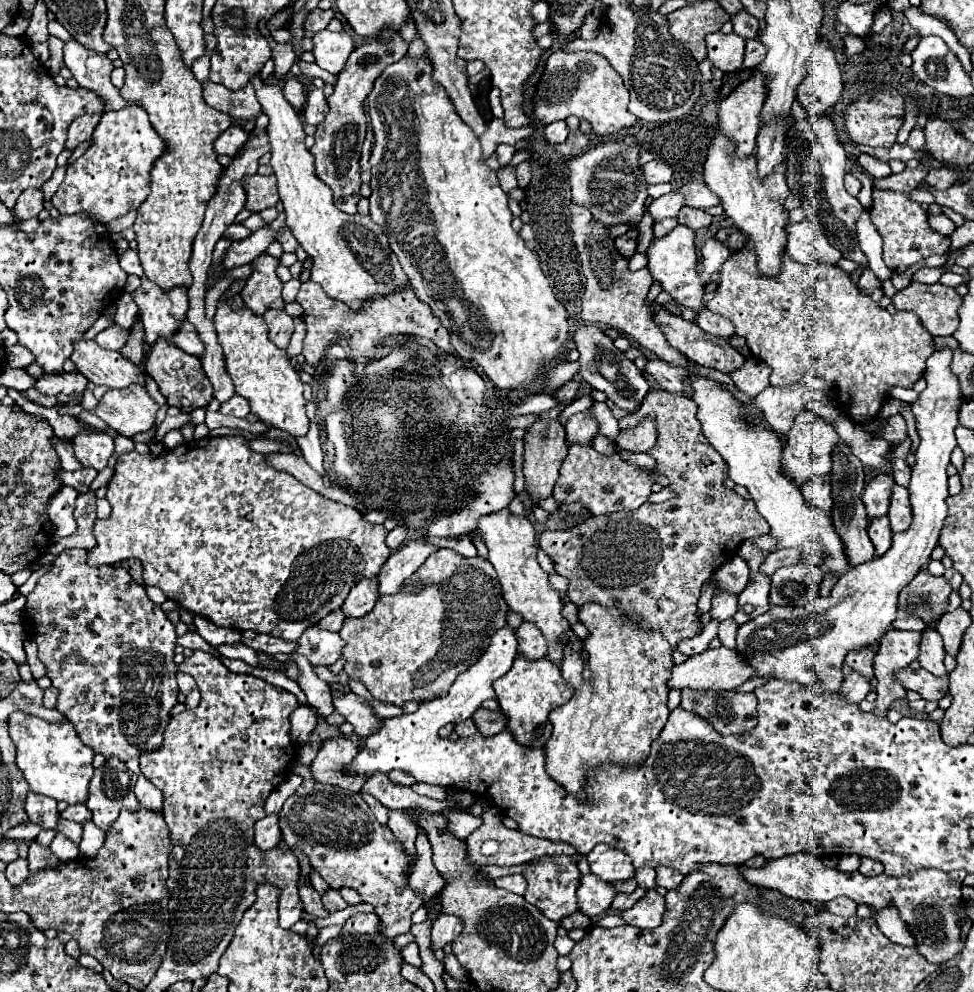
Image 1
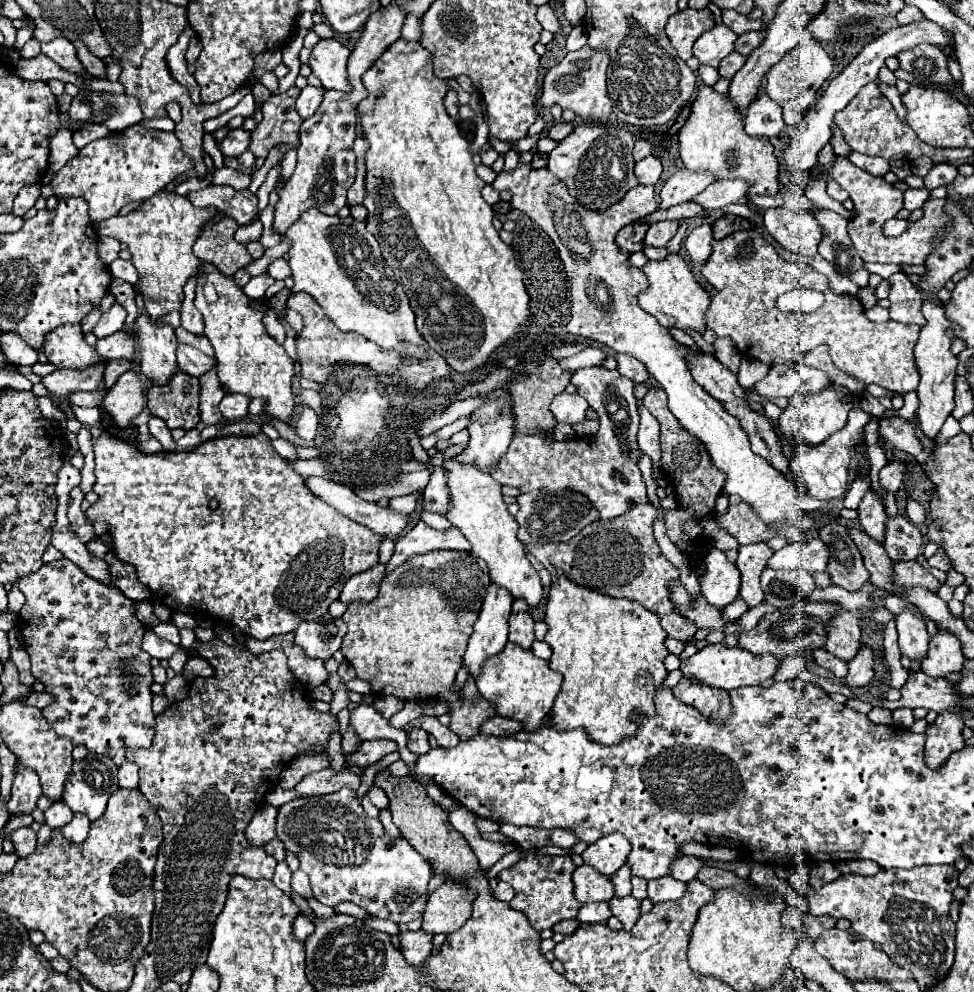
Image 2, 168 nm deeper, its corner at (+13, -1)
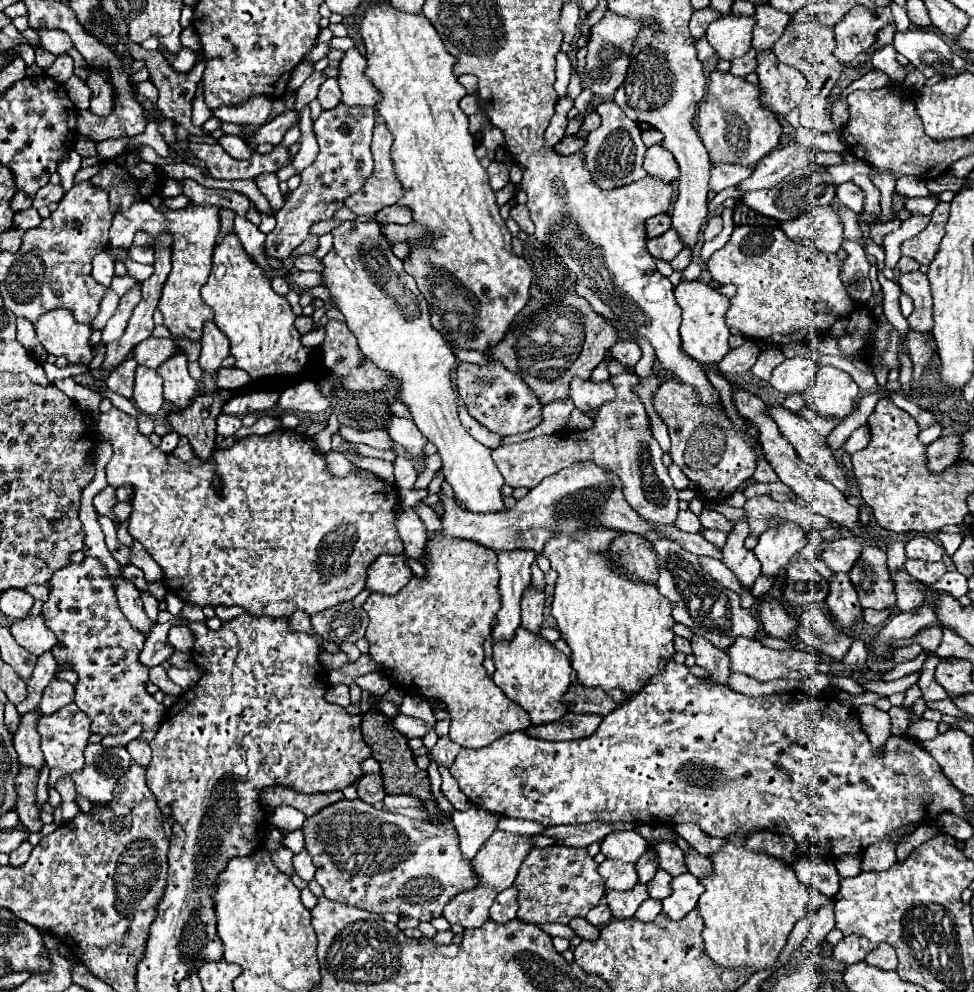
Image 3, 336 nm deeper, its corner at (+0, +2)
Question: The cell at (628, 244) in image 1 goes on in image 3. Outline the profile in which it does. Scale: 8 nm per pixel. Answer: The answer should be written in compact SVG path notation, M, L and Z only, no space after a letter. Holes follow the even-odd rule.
M659 214L655 218L647 220L647 238L655 238L665 234L671 228L671 218L669 214Z

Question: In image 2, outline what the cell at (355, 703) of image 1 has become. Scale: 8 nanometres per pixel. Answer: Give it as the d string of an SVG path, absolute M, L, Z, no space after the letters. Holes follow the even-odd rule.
M358 705L350 711L350 723L354 733L364 741L372 739L392 739L398 745L398 753L408 751L406 747L406 733L402 729L394 729L388 725L388 721L372 707L372 705Z

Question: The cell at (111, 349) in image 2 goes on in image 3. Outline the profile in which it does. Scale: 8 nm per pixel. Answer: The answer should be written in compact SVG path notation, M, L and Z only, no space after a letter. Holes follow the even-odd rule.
M147 338L133 348L135 360L147 368L157 370L173 352L179 352L179 346L173 338Z

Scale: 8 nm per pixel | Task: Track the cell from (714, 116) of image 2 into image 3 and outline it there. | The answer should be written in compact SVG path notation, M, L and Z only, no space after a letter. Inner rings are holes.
M717 68L709 74L707 94L697 110L699 138L705 144L713 164L731 162L743 166L757 166L765 154L769 154L781 136L781 126L769 108L761 108L761 90L757 84L749 84L745 78L737 78L731 72L719 72Z

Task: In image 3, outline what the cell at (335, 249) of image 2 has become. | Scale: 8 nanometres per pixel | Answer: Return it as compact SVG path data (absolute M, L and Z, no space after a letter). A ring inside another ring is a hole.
M343 222L333 230L335 246L333 250L321 260L325 270L321 272L325 278L325 286L331 292L331 300L337 304L337 308L343 312L347 320L347 328L353 332L353 336L359 342L361 352L369 362L373 362L377 368L387 370L397 382L399 382L399 400L407 406L407 410L413 416L413 422L421 430L421 434L437 446L437 454L443 460L443 474L445 480L451 484L457 504L471 512L497 512L503 510L501 500L501 486L503 476L493 464L491 450L479 444L475 438L467 434L467 430L461 426L457 408L457 396L451 388L451 370L457 362L455 354L451 352L445 338L431 326L429 322L429 306L423 298L423 294L417 290L415 278L409 276L403 270L403 262L391 252L385 236L379 230L377 222L357 222L357 230L353 230L353 222Z

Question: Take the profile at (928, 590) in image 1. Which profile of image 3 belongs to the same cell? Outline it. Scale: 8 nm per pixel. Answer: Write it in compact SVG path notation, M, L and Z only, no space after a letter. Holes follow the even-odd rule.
M907 560L905 562L905 570L919 582L931 586L935 584L945 572L945 564L943 562L923 562L923 560Z

